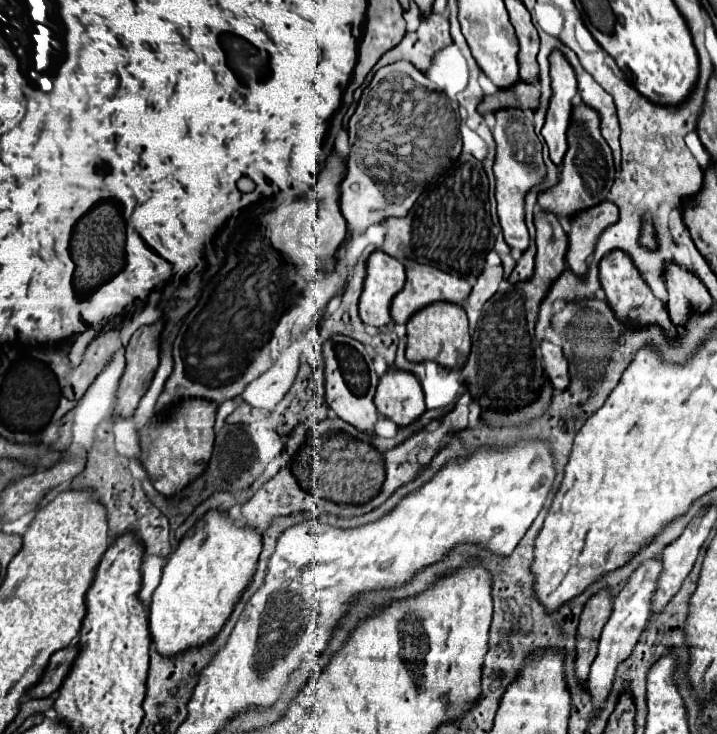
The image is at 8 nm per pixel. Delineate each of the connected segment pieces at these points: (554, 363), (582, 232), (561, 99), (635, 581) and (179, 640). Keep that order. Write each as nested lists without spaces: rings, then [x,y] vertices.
[[[542,341],[540,349],[542,349],[544,369],[546,369],[552,385],[560,391],[566,391],[568,383],[570,383],[570,375],[568,375],[568,359],[564,359],[562,347],[558,347],[550,341]]]
[[[604,201],[592,209],[586,209],[572,217],[570,223],[570,249],[568,249],[568,267],[580,279],[588,273],[588,259],[596,249],[596,239],[604,227],[610,227],[618,219],[618,207]]]
[[[554,51],[550,57],[550,77],[552,77],[552,99],[546,115],[546,123],[542,127],[542,135],[550,149],[550,159],[556,167],[560,167],[564,159],[564,151],[568,149],[568,119],[572,115],[572,97],[578,91],[578,81],[574,77],[574,69],[562,57],[560,51]]]
[[[652,559],[652,561],[646,561],[640,565],[640,569],[636,569],[628,581],[628,585],[620,591],[620,595],[614,599],[614,609],[612,609],[612,615],[608,619],[608,623],[604,625],[602,629],[602,637],[600,637],[600,647],[598,647],[598,655],[592,663],[592,669],[590,669],[590,677],[588,677],[588,693],[592,697],[592,705],[594,705],[594,715],[604,707],[610,691],[612,691],[612,685],[614,685],[614,675],[616,675],[616,667],[628,659],[628,655],[632,653],[634,645],[638,643],[640,639],[640,633],[644,631],[646,623],[648,623],[648,611],[650,611],[650,599],[654,595],[654,589],[656,589],[656,581],[658,581],[658,575],[662,571],[662,561],[660,559]]]
[[[210,511],[198,521],[194,535],[182,539],[170,557],[162,571],[162,581],[154,591],[148,619],[154,649],[160,655],[176,655],[184,647],[196,647],[196,643],[214,639],[248,589],[260,551],[260,535],[250,527],[236,529],[232,519],[220,511]]]

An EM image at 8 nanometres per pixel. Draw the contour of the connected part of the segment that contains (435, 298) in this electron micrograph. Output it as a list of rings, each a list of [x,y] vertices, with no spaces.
[[[404,261],[404,265],[406,265],[406,285],[396,295],[396,299],[392,301],[392,319],[396,323],[408,323],[408,319],[416,311],[420,311],[420,309],[424,309],[424,307],[428,307],[432,303],[446,301],[446,303],[462,305],[468,299],[470,291],[472,291],[472,285],[468,281],[464,281],[460,277],[454,277],[454,275],[448,275],[448,273],[444,273],[440,269],[418,265],[416,261]]]

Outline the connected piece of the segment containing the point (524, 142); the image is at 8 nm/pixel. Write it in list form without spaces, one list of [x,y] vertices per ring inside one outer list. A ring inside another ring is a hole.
[[[504,109],[504,111],[498,111],[494,117],[496,117],[496,127],[492,133],[498,149],[496,163],[494,163],[498,217],[500,217],[504,241],[508,243],[508,247],[524,253],[530,245],[528,227],[524,223],[524,197],[546,177],[546,165],[542,161],[542,143],[534,133],[532,113],[526,113],[520,109]]]

